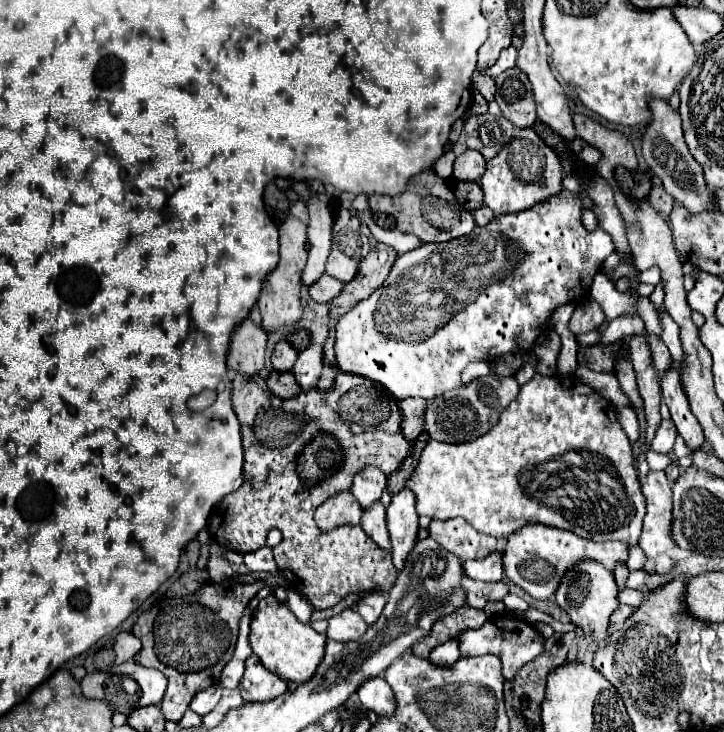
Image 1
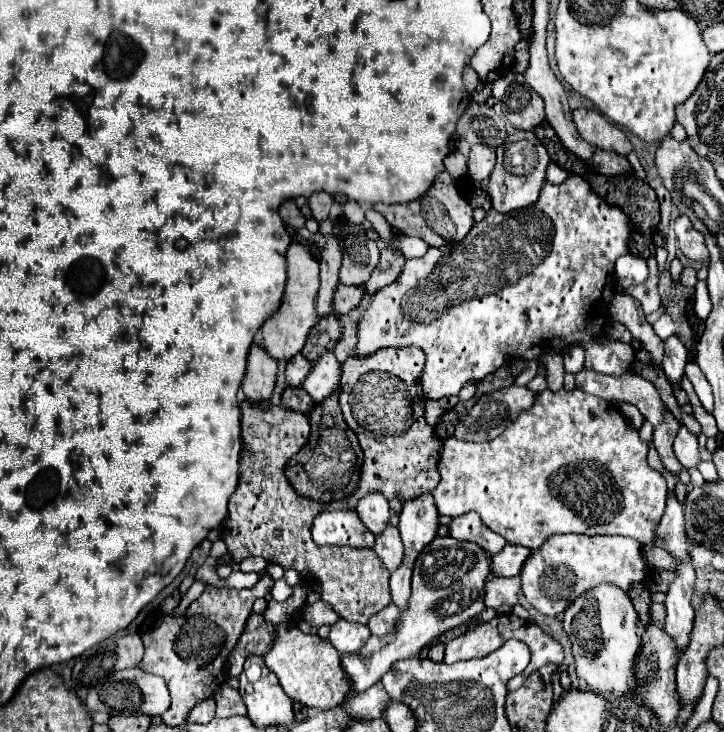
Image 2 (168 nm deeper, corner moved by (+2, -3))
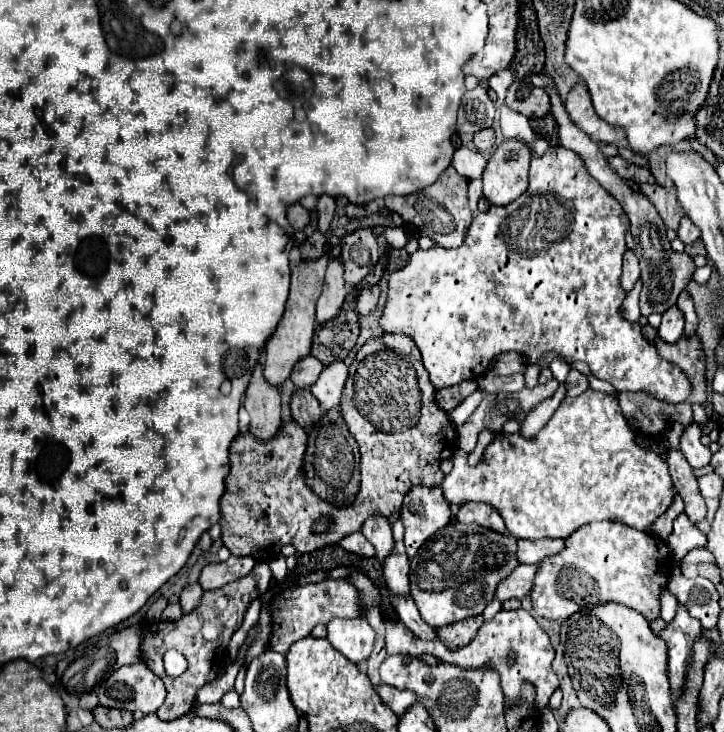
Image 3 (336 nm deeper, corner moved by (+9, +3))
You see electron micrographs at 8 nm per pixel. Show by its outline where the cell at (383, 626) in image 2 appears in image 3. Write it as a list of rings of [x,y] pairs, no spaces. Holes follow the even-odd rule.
[[[523,608],[507,612],[501,610],[493,616],[493,620],[485,622],[477,636],[471,640],[471,644],[459,648],[459,650],[449,650],[441,640],[435,642],[423,642],[421,638],[415,638],[403,622],[387,622],[387,654],[409,654],[409,656],[423,656],[423,654],[433,654],[439,660],[447,664],[455,664],[459,668],[495,668],[495,672],[501,676],[501,688],[505,692],[505,698],[509,704],[519,704],[521,702],[521,686],[527,682],[535,688],[535,702],[531,704],[537,710],[543,710],[551,698],[551,694],[559,688],[559,680],[551,668],[551,662],[555,658],[555,650],[549,642],[549,636],[543,632],[543,628],[537,624],[537,620]],[[515,654],[513,664],[509,664],[509,656]]]

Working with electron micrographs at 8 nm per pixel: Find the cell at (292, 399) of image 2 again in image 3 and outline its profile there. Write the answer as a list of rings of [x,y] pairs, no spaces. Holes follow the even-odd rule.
[[[297,390],[291,398],[291,412],[293,420],[301,428],[311,428],[319,418],[323,416],[323,410],[319,406],[319,400],[309,390]]]

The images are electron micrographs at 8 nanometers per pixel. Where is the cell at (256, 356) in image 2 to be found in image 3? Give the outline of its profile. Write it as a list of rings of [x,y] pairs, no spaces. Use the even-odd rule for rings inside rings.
[[[261,366],[253,370],[249,380],[245,400],[245,410],[251,416],[249,432],[259,440],[271,440],[281,430],[281,396],[275,386],[263,378]]]

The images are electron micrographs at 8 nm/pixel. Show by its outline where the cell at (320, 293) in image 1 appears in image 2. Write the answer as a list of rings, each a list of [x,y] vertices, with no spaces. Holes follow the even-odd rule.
[[[340,284],[334,292],[334,312],[350,312],[364,296],[364,288],[362,286],[344,286]]]

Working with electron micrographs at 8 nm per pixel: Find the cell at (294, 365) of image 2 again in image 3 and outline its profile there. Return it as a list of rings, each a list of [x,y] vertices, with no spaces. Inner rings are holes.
[[[307,356],[293,368],[291,380],[297,388],[311,388],[321,372],[323,372],[323,364],[315,356]]]

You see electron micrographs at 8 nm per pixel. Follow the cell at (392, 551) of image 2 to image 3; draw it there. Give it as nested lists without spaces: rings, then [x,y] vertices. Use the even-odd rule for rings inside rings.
[[[397,542],[393,552],[383,562],[383,576],[389,590],[395,596],[411,596],[409,592],[409,558],[405,554],[403,542]]]

